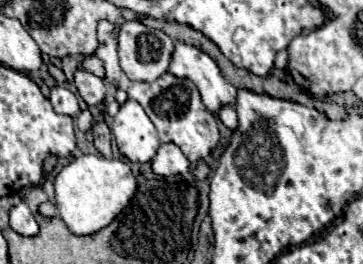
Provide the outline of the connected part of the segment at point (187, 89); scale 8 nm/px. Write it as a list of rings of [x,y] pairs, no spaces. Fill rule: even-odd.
[[[100,21],[98,23],[98,49],[96,55],[104,61],[106,67],[106,81],[116,85],[118,89],[126,91],[130,99],[136,99],[146,115],[150,117],[150,121],[154,123],[160,141],[168,141],[174,143],[182,149],[182,153],[188,157],[190,163],[196,163],[200,159],[204,159],[206,155],[210,155],[210,151],[218,145],[218,127],[216,127],[216,119],[214,115],[204,107],[200,93],[196,89],[196,85],[190,79],[178,79],[170,73],[160,75],[156,81],[146,83],[146,81],[130,81],[124,71],[118,65],[118,57],[116,57],[116,35],[114,35],[114,25],[110,21]]]

